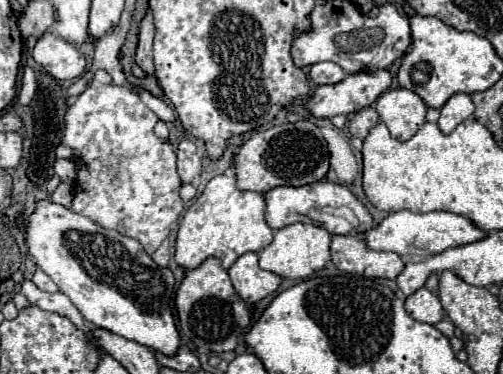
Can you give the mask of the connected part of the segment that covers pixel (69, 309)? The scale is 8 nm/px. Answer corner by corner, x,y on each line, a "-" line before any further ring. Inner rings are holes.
24,281
20,293
30,301
30,305
36,305
36,307
40,307
40,309
44,309
44,311
52,311
52,313
64,315
64,317
68,317
78,329
82,329
84,333
90,333
92,327
84,321
82,313
76,309
76,305
74,305
62,291
46,293
46,291
40,291
32,281

